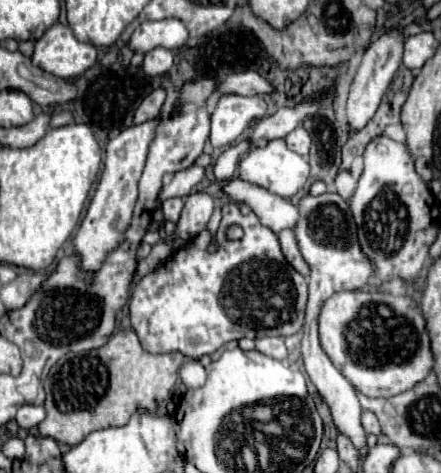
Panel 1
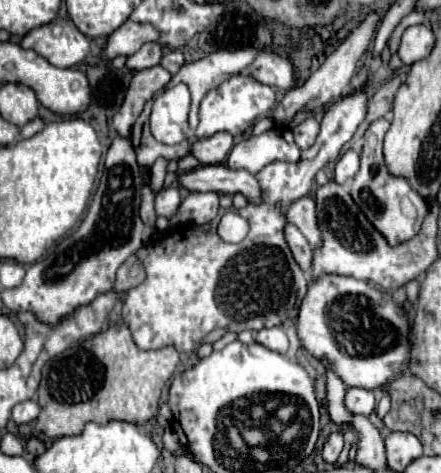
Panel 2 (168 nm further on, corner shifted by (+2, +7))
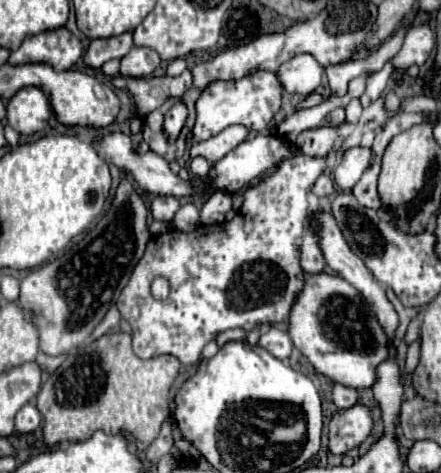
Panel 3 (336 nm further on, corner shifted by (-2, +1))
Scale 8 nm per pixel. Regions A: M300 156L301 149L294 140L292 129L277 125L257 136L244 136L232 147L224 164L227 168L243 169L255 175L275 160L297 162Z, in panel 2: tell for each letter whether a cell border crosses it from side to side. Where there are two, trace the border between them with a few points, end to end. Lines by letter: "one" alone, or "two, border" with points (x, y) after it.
A: one

